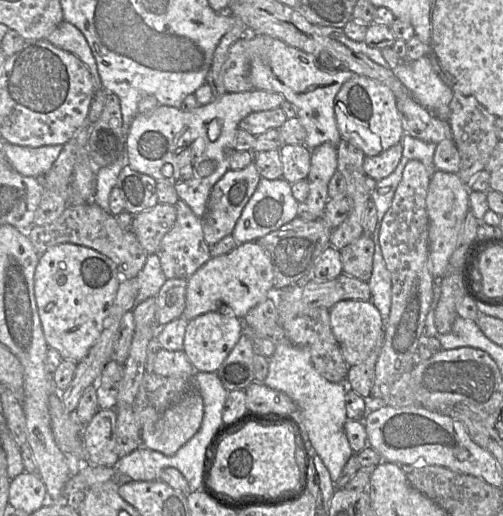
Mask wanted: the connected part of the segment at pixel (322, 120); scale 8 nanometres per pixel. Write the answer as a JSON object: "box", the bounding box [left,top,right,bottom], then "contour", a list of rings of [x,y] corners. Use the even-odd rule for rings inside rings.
{"box":[249,33,355,150],"contour":[[[250,33],[249,40],[249,80],[252,84],[253,89],[278,93],[295,107],[297,118],[306,131],[305,146],[308,149],[313,150],[323,143],[330,143],[334,146],[337,146],[342,137],[338,130],[335,119],[335,97],[340,91],[342,85],[346,81],[351,79],[355,75],[355,73],[351,71],[340,71],[337,73],[328,73],[326,71],[323,71],[318,66],[318,62],[313,55],[294,48],[279,39],[267,35],[257,35]]]}

